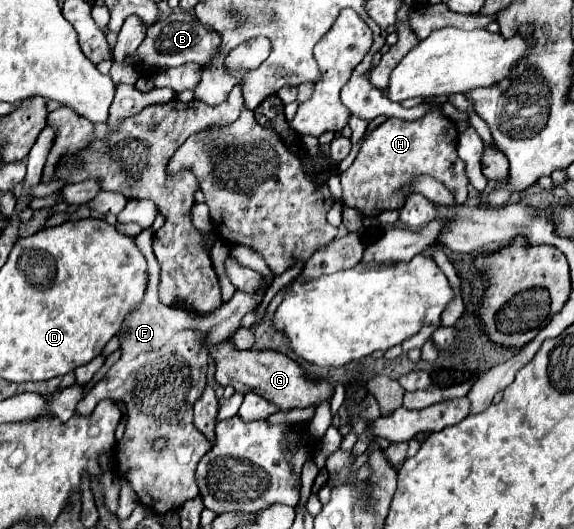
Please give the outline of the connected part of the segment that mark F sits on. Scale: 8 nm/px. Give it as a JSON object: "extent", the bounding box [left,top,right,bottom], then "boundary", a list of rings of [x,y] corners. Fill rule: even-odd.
{"extent":[85,227,265,513],"boundary":[[[151,227],[143,229],[133,239],[135,239],[135,245],[139,247],[139,251],[147,259],[149,279],[147,279],[145,297],[129,313],[129,317],[125,317],[125,323],[121,325],[121,333],[119,333],[121,359],[107,371],[107,375],[85,397],[89,399],[89,403],[95,403],[95,393],[109,393],[109,395],[113,395],[113,399],[119,399],[119,401],[125,403],[125,407],[129,411],[129,417],[127,417],[127,425],[125,425],[125,435],[115,445],[117,475],[125,477],[131,483],[133,491],[139,497],[139,503],[143,503],[145,507],[151,507],[157,513],[169,513],[169,511],[173,511],[173,505],[181,505],[187,499],[193,499],[193,497],[199,495],[199,489],[197,489],[197,483],[195,483],[195,469],[197,469],[199,459],[211,449],[211,441],[205,435],[201,435],[201,431],[193,423],[193,403],[201,397],[201,393],[203,393],[203,389],[207,385],[209,353],[205,353],[205,349],[209,349],[209,345],[213,345],[217,341],[223,341],[223,339],[231,337],[241,327],[241,319],[249,311],[255,311],[259,307],[259,303],[263,301],[265,291],[257,291],[257,293],[235,291],[233,299],[229,303],[221,305],[221,309],[217,309],[217,313],[189,317],[189,313],[185,313],[183,309],[167,307],[157,297],[159,263],[157,263],[157,259],[153,255],[153,249],[151,249],[151,239],[153,239]],[[157,439],[167,439],[163,449],[153,447],[153,443]],[[177,451],[191,451],[191,459],[187,463],[181,463],[177,459]]]}

